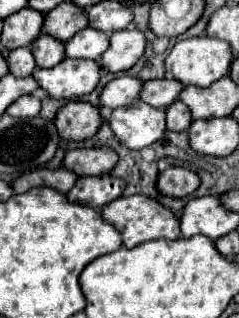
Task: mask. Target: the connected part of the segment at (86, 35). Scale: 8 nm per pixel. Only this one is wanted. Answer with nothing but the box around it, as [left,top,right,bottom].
[65,28,109,60]

